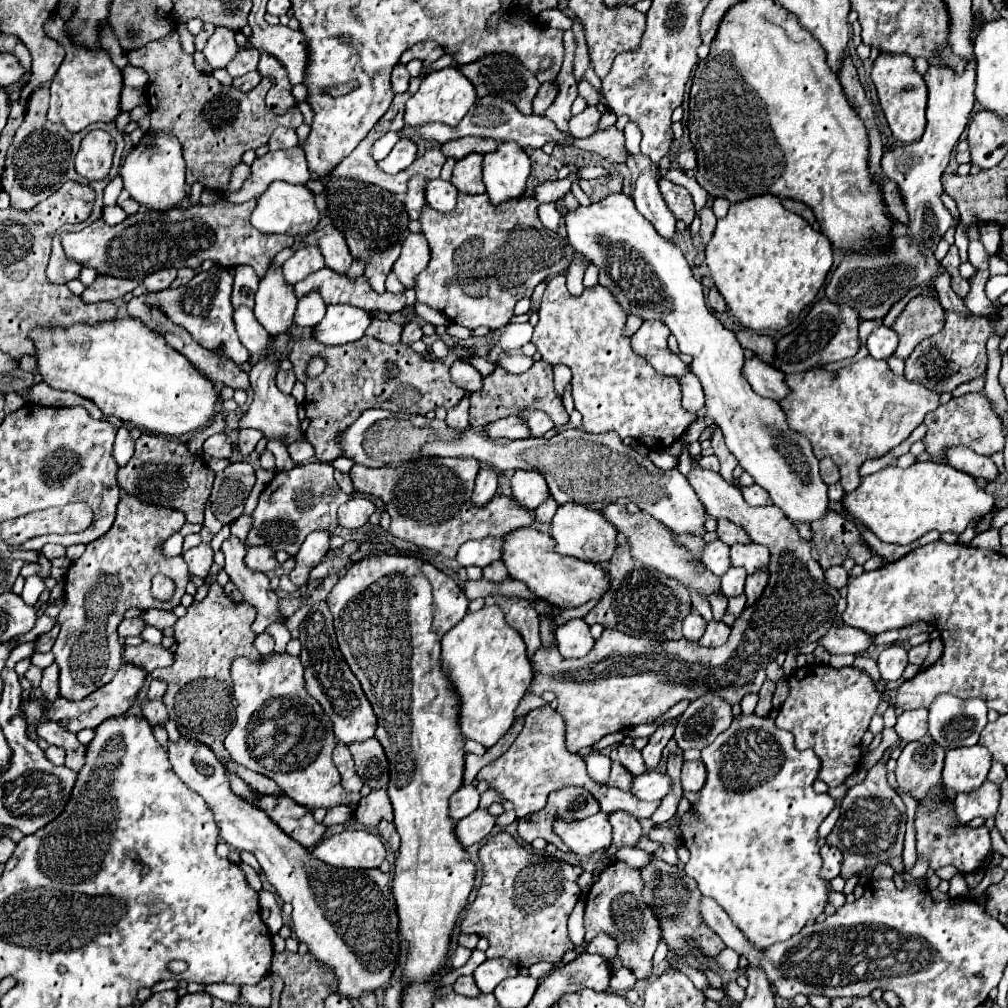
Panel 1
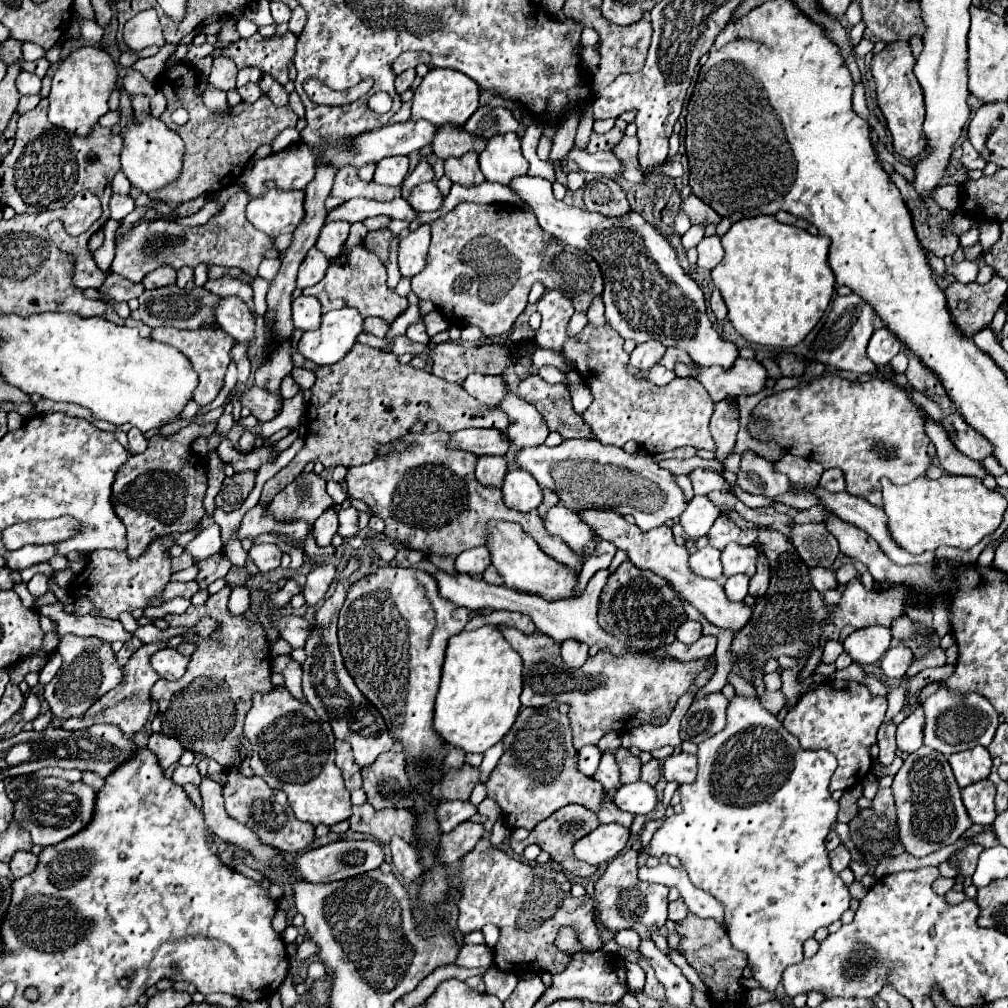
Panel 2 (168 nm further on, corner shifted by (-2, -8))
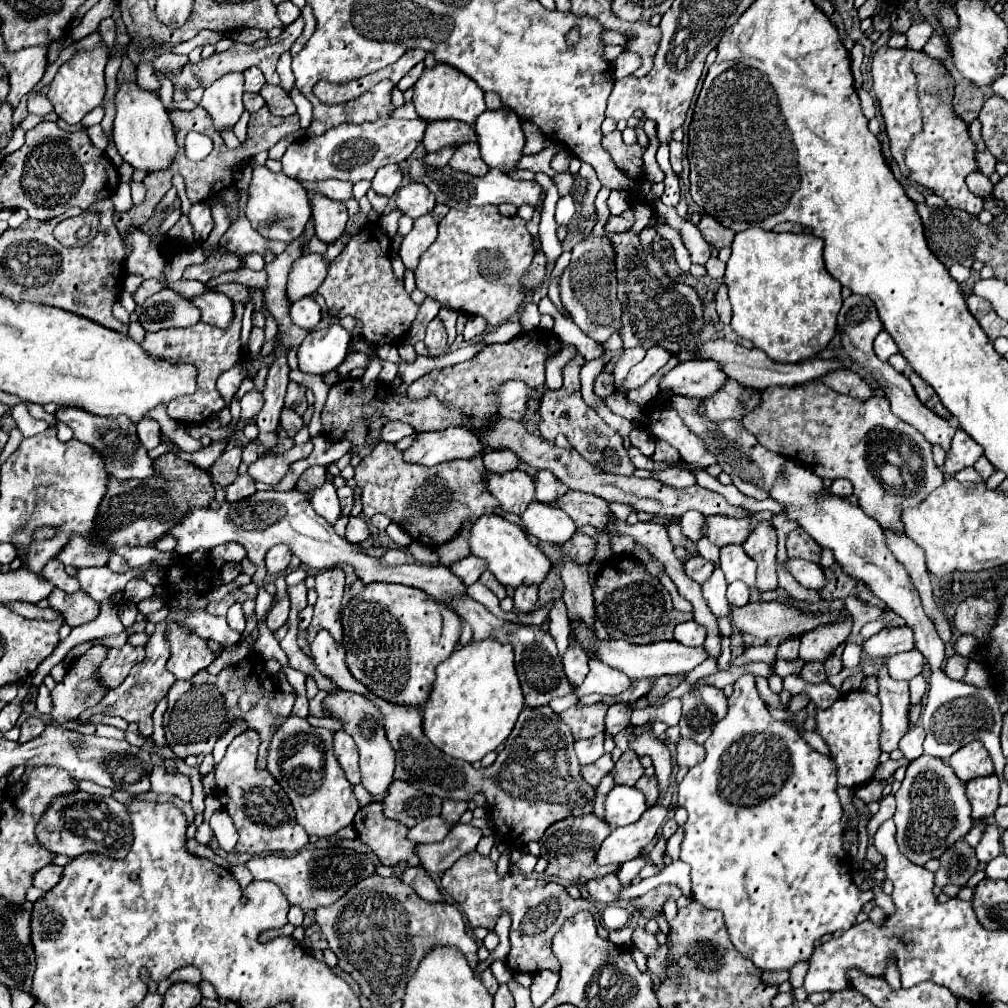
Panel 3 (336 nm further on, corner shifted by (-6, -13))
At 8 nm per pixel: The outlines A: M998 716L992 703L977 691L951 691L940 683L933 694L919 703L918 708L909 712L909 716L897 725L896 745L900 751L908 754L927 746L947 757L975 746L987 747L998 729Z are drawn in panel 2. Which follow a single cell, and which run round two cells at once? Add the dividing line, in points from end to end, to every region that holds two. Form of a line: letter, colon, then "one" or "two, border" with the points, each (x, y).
A: two, border (919, 704), (924, 715), (924, 725), (922, 728), (923, 745)

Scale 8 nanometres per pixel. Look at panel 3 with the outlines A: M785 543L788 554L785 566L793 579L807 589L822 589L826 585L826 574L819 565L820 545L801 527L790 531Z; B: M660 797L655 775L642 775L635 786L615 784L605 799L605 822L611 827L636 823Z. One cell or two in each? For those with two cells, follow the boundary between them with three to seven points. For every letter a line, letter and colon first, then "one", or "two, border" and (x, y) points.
A: two, border (788, 558), (803, 558), (818, 564)
B: two, border (634, 786), (645, 796), (648, 807)

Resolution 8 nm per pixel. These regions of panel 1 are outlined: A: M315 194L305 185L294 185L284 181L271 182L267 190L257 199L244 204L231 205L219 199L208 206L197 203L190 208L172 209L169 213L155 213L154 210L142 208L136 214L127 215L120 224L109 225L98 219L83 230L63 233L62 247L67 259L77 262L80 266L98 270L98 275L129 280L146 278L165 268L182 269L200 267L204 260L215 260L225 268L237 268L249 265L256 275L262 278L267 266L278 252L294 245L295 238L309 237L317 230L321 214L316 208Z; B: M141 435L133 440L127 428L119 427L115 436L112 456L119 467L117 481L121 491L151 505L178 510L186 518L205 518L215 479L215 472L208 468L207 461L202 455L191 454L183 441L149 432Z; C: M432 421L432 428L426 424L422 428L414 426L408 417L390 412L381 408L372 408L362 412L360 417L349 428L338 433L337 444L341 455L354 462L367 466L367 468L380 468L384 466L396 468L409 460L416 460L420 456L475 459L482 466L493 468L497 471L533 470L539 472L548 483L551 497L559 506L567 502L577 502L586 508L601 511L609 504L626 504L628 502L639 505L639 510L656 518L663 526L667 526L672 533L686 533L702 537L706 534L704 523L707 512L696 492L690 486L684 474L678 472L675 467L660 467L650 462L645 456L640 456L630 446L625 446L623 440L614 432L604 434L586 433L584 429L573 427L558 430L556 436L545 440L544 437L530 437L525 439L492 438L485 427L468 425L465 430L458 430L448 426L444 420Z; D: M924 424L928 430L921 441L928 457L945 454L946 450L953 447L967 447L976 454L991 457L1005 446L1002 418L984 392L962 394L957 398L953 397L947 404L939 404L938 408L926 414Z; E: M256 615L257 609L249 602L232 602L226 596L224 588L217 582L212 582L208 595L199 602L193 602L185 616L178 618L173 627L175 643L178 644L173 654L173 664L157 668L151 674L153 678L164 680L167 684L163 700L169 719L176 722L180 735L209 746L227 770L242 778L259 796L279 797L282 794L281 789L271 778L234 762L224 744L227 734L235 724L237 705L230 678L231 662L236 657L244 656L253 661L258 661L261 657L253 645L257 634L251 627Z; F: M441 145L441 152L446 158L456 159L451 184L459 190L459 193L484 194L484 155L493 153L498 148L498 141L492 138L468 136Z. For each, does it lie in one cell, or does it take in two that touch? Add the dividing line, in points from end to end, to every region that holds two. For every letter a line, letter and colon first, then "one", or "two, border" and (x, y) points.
A: two, border (257, 199), (251, 211), (249, 221), (263, 233), (286, 234), (293, 239)
B: two, border (135, 440), (133, 453), (127, 462), (119, 467)
C: one
D: one
E: one
F: two, border (483, 155), (478, 152), (472, 152), (456, 161)

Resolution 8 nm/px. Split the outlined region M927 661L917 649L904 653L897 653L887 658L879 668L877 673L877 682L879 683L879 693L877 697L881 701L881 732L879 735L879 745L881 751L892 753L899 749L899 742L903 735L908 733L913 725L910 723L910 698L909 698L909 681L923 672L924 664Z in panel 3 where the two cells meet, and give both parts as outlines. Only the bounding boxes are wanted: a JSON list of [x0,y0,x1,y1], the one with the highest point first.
[[887,649,927,682],[877,661,913,753]]

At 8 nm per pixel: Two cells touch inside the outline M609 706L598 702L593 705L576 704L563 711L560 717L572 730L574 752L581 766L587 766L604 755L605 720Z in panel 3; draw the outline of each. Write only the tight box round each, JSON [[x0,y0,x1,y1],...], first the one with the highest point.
[[560,702,609,740],[574,733,605,766]]

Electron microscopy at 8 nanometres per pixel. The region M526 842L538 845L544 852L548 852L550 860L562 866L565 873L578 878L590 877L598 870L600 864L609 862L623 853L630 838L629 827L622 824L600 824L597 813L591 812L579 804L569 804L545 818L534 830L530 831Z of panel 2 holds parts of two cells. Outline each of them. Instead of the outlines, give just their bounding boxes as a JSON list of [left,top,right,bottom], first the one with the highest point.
[[526,804,599,878],[573,824,630,866]]

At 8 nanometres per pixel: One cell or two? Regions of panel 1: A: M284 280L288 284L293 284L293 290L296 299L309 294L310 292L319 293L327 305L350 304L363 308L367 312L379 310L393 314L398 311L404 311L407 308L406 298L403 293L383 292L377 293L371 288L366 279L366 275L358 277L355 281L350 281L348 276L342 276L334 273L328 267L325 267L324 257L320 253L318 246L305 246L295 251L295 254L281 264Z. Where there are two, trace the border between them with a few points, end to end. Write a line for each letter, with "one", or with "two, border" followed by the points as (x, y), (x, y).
A: two, border (324, 267), (308, 275), (293, 284)

